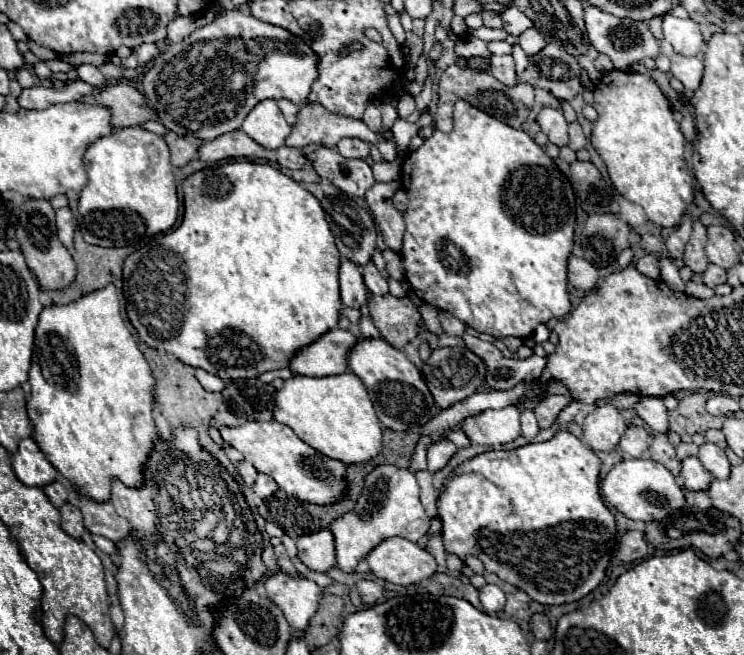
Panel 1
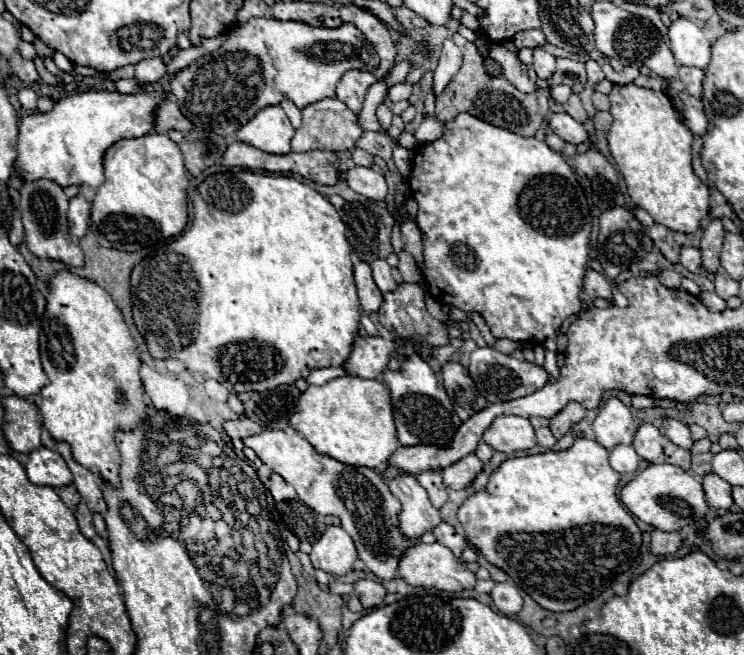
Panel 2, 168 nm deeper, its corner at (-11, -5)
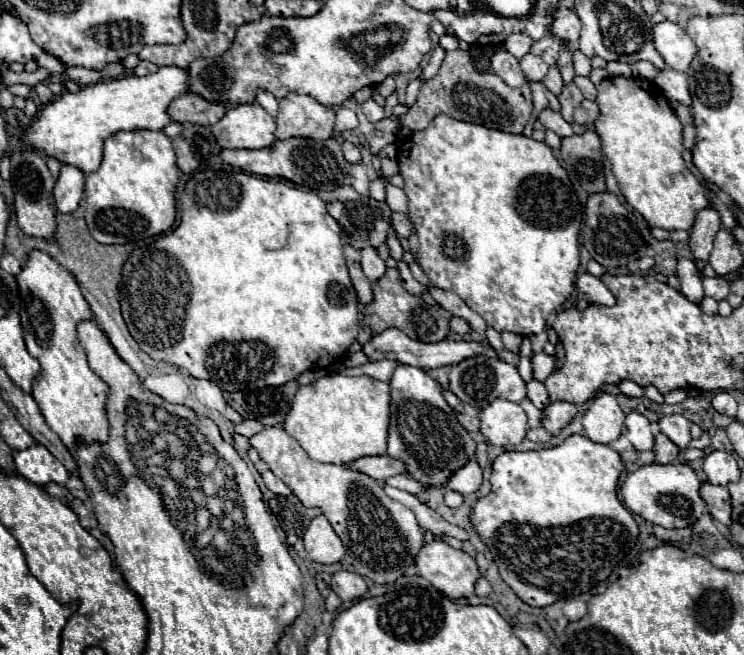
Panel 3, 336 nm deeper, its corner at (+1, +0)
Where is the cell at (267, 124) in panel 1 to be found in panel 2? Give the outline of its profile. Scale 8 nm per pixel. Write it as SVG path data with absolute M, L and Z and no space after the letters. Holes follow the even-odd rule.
M280 105L260 109L248 123L244 123L236 131L236 139L248 143L266 153L284 155L290 151L290 139L294 135L294 127L284 115Z

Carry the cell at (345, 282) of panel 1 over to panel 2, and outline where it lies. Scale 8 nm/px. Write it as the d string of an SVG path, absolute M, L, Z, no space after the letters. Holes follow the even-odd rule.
M354 259L354 279L356 279L362 309L366 313L378 311L378 307L382 305L382 293L380 293L380 289L376 287L376 283L372 279L370 265L360 261L360 259Z

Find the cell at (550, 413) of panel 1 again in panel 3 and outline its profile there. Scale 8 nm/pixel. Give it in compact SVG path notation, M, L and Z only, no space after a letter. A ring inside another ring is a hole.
M552 402L550 406L544 408L542 426L544 426L550 434L556 436L574 416L576 416L574 404L570 404L570 402Z

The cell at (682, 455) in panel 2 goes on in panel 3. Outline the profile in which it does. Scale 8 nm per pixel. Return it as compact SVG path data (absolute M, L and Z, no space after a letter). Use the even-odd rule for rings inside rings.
M656 434L654 452L656 452L656 462L660 462L660 464L672 464L678 458L680 448L674 442L670 442L664 434Z

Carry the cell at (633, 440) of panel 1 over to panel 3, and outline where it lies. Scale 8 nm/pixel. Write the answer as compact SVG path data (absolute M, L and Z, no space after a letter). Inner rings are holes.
M630 412L624 420L624 436L634 444L636 450L652 450L654 446L654 436L652 436L652 426L646 416L640 412Z

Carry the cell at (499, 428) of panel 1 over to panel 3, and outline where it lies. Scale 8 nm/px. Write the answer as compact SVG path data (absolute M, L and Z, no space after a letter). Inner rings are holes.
M496 399L478 414L482 436L494 446L520 444L526 438L528 420L517 403Z

